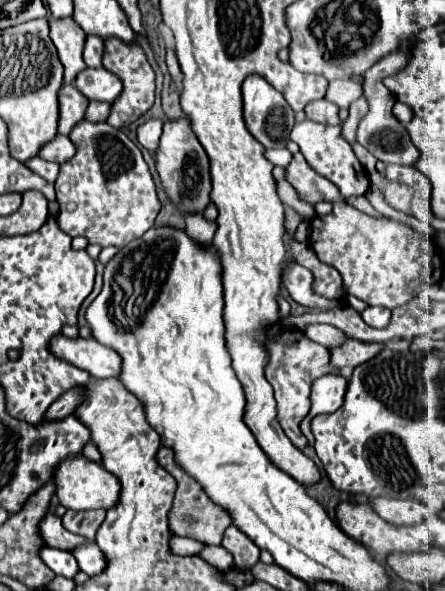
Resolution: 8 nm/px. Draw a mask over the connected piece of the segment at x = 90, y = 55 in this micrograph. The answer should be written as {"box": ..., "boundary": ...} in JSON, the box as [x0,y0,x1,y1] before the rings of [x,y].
{"box":[83,36,105,68],"boundary":[[[87,36],[83,58],[85,58],[85,64],[89,68],[101,68],[103,66],[103,52],[105,52],[105,42],[101,38]]]}

